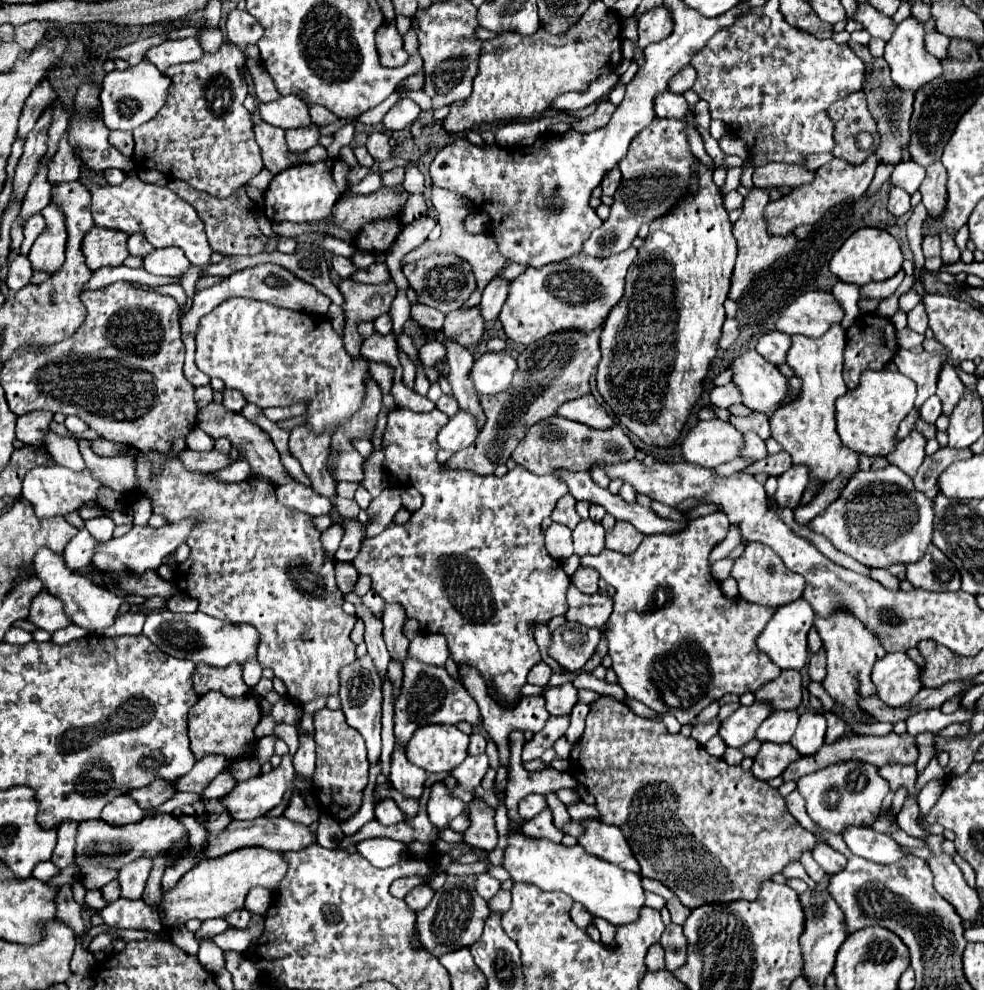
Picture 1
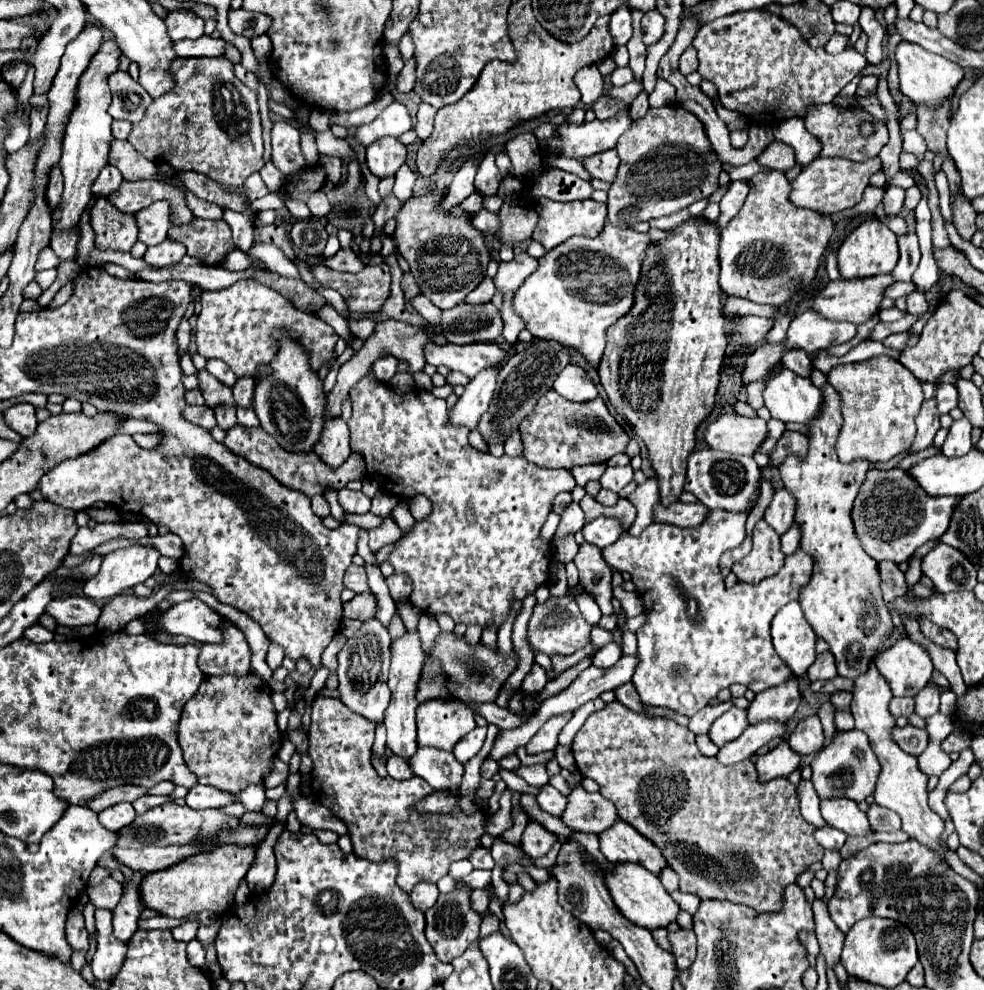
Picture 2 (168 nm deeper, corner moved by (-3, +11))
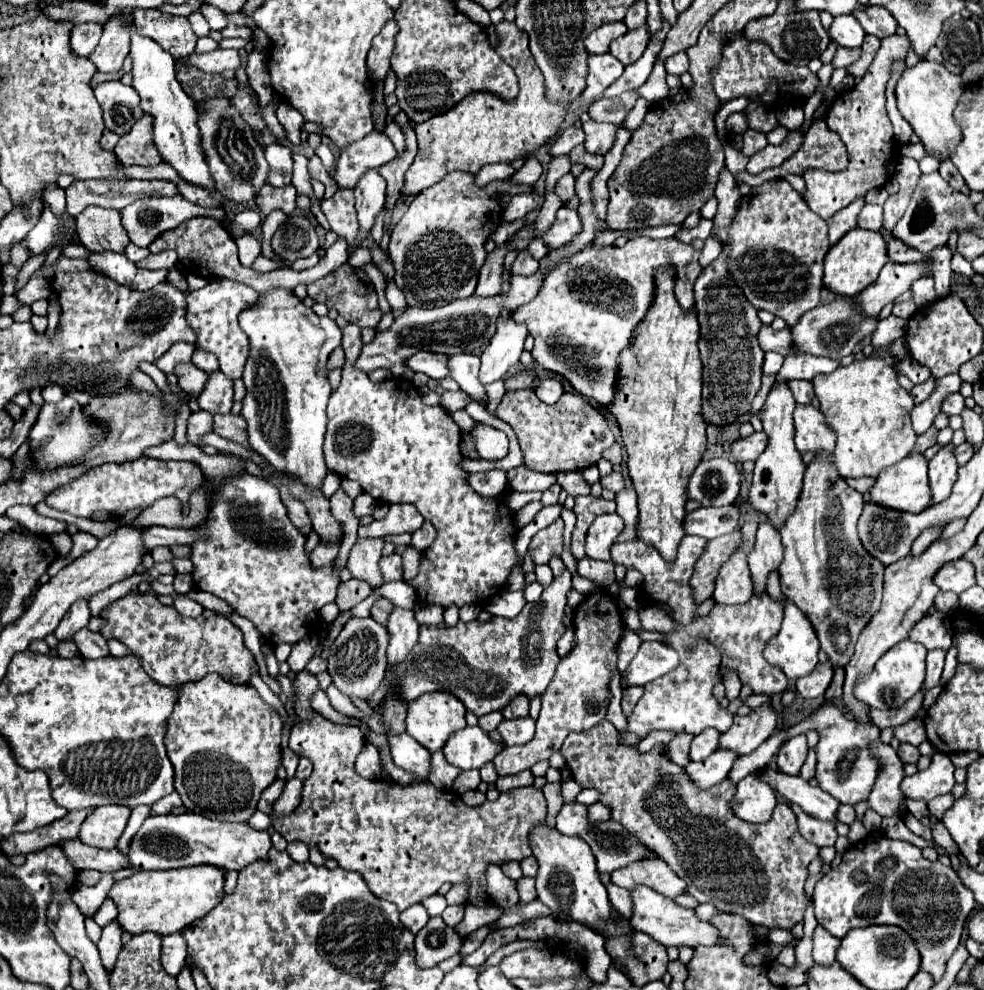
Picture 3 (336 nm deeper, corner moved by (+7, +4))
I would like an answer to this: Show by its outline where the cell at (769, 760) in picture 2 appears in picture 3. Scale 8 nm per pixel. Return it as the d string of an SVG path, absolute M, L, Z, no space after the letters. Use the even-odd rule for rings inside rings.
M756 772L736 784L736 794L730 800L732 812L740 820L752 822L752 824L770 822L770 816L772 816L776 804L778 804L776 792L772 792L770 786L762 784L762 780L758 780Z

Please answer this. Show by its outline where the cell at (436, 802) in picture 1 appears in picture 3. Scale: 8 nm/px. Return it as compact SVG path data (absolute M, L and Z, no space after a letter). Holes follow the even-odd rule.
M402 732L398 736L390 736L388 746L390 746L392 762L396 766L404 768L406 772L412 772L414 776L420 776L422 780L428 778L430 752L426 748L422 748L412 736L408 736L406 732Z

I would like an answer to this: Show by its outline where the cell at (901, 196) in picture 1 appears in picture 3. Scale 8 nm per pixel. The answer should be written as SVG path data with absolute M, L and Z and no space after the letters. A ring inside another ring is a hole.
M866 204L858 216L858 228L880 230L882 228L882 206Z

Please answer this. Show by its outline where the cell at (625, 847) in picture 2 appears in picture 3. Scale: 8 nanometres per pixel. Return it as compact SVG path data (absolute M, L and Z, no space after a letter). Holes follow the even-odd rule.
M650 858L650 860L640 860L636 864L628 864L626 868L612 872L612 882L620 888L626 888L628 892L632 892L638 884L642 884L656 890L658 894L666 898L676 898L686 892L686 882L680 880L670 870L670 866L660 858Z

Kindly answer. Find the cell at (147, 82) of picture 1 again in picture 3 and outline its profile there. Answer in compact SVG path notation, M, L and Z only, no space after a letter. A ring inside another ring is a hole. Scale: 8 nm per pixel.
M104 82L94 88L94 96L104 110L106 128L118 136L130 132L136 120L144 116L138 94L132 86L124 86L122 82Z

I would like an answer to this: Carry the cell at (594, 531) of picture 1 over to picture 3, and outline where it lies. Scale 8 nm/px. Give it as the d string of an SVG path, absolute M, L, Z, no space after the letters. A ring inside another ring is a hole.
M602 514L598 516L586 536L586 556L592 560L612 562L610 560L610 548L614 544L614 538L624 530L624 522L618 514Z

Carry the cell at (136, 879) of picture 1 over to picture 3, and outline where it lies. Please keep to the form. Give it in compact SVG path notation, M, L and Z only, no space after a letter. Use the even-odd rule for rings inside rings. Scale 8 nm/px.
M116 920L102 928L102 938L96 946L98 946L104 968L108 972L112 972L116 958L118 958L118 952L122 948L122 928L120 928L120 924L116 924Z

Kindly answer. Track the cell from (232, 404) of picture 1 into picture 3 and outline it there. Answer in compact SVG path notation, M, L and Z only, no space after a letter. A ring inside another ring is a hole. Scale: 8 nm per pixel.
M196 348L194 354L192 354L192 362L202 368L204 372L212 374L218 370L218 358L212 354L212 352L202 352L202 348Z

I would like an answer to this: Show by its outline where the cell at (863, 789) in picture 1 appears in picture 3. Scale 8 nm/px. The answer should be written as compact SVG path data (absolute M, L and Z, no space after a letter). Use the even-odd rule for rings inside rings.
M824 702L812 716L800 720L796 726L786 730L786 734L806 734L808 730L816 730L820 736L816 746L816 780L820 788L842 804L854 806L860 800L866 800L874 786L878 770L878 758L872 754L870 746L880 738L880 728L874 724L860 724L856 720L850 720L846 718L842 708L832 702Z

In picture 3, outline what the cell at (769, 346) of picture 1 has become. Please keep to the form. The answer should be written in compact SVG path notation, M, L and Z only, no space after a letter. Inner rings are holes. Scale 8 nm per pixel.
M790 380L790 390L798 404L810 404L814 398L814 388L810 380Z

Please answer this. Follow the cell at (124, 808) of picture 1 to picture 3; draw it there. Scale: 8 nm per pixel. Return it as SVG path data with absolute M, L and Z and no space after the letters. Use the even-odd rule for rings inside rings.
M126 806L94 808L90 816L86 816L86 820L82 822L78 840L88 846L112 850L118 842L118 836L126 828L126 820L130 818L130 812L132 810Z

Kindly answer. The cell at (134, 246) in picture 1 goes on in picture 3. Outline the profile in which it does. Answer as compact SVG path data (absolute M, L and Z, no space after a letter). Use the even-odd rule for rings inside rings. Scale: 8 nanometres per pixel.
M174 196L174 198L146 198L146 200L136 200L134 204L126 206L122 210L122 226L126 228L130 240L136 244L136 246L148 246L154 236L166 232L166 230L172 230L174 226L194 218L194 216L204 216L214 218L221 221L226 217L226 211L224 208L206 208L206 206L200 206L200 204L194 204L194 202L188 202L186 198L182 196Z

